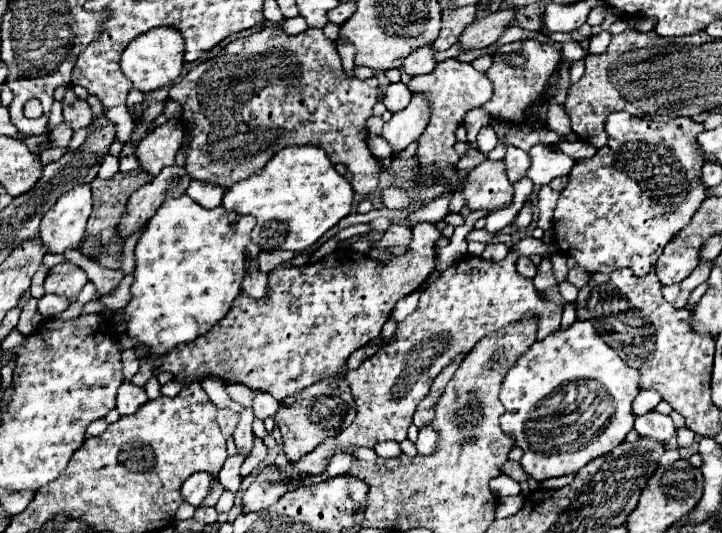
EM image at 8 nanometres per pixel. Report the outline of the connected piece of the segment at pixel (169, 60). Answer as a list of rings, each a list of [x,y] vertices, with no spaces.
[[[168,26],[152,28],[148,32],[140,34],[138,38],[134,38],[128,44],[128,48],[120,56],[122,74],[142,94],[150,94],[150,92],[166,86],[166,84],[174,82],[182,72],[182,64],[184,64],[184,40],[182,40],[182,34],[178,30],[174,30],[174,28],[168,28]]]

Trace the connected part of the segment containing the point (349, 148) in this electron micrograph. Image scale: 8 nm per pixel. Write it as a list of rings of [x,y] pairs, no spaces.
[[[266,26],[248,38],[232,40],[222,52],[194,66],[180,82],[172,84],[168,96],[182,106],[182,122],[186,126],[186,172],[190,178],[222,186],[224,190],[258,174],[268,160],[288,146],[318,146],[326,150],[332,164],[346,164],[352,172],[352,188],[356,194],[370,196],[378,188],[380,162],[366,146],[366,120],[376,104],[378,80],[348,78],[342,70],[336,42],[328,40],[320,28],[308,28],[300,34],[286,34],[282,26]]]

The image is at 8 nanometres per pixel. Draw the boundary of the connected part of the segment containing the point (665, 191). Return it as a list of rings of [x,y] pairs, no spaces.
[[[614,112],[606,120],[606,132],[608,144],[592,158],[578,160],[568,174],[568,184],[560,192],[554,210],[554,242],[564,256],[574,258],[576,266],[590,274],[610,274],[620,268],[630,268],[638,276],[646,276],[660,258],[664,246],[690,224],[706,198],[706,188],[700,178],[704,156],[696,138],[704,132],[704,126],[682,116],[660,124],[656,120],[632,118],[628,112]]]

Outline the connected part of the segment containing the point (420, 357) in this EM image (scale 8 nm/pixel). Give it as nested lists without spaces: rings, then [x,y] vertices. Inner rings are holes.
[[[524,236],[516,242],[508,256],[500,262],[484,260],[480,256],[466,256],[460,264],[446,268],[440,274],[440,284],[430,284],[420,294],[420,304],[406,320],[402,320],[394,332],[394,338],[386,342],[374,356],[366,358],[356,370],[348,370],[346,382],[352,390],[356,404],[356,420],[340,436],[324,440],[306,458],[314,460],[312,468],[306,468],[308,474],[318,476],[326,472],[330,458],[338,452],[350,452],[352,448],[374,448],[376,442],[402,442],[406,438],[408,426],[416,404],[428,394],[432,380],[440,370],[452,364],[456,358],[466,356],[472,346],[500,328],[522,320],[524,314],[534,314],[538,322],[536,338],[544,340],[548,334],[560,328],[562,306],[556,306],[550,300],[544,300],[530,278],[524,278],[516,272],[516,260],[520,256],[550,254],[550,248],[532,236]],[[460,266],[468,268],[460,272]]]

